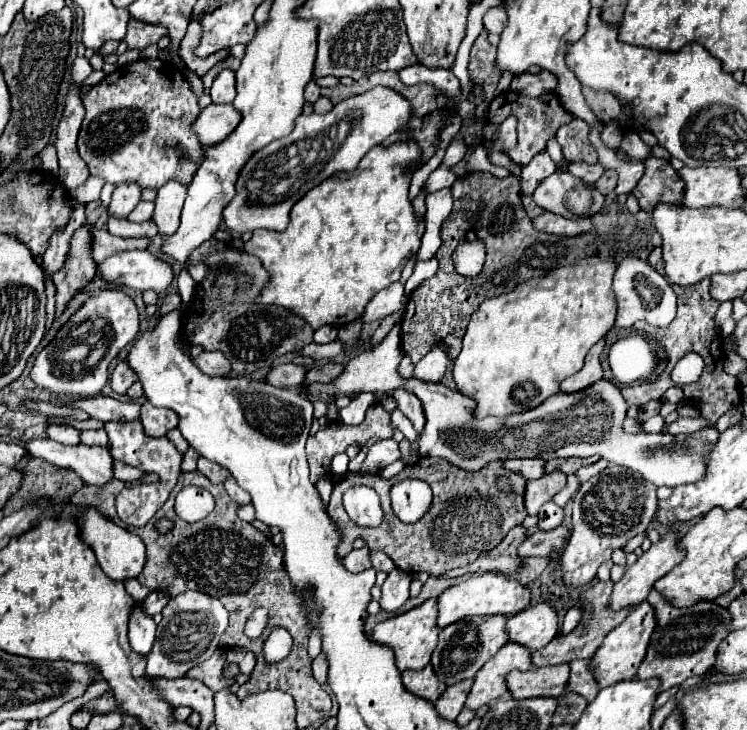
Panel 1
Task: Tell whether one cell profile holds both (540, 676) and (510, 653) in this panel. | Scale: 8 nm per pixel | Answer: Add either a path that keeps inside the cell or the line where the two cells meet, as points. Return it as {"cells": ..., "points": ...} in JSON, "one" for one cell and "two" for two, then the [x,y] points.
{"cells":"two","points":[[510,697],[511,691],[507,686],[506,675],[509,675],[510,671],[513,670],[529,671],[535,666]]}

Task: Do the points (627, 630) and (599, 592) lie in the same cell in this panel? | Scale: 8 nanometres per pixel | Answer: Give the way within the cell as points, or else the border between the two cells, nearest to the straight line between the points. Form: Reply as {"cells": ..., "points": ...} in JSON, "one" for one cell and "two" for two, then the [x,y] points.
{"cells":"two","points":[[590,659],[591,656],[598,652],[606,635],[620,625],[635,609],[635,606]]}

